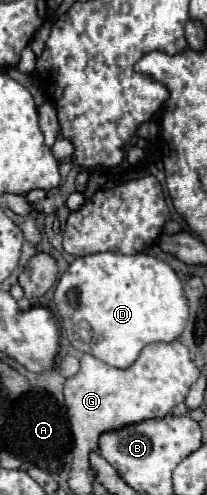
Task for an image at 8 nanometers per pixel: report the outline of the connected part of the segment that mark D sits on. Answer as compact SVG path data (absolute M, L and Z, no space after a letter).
M101 252L75 258L61 276L53 302L63 320L63 330L67 332L71 346L85 354L93 354L95 358L115 368L129 368L147 344L177 340L183 334L189 318L189 300L185 296L181 278L169 264L149 254L125 256Z

